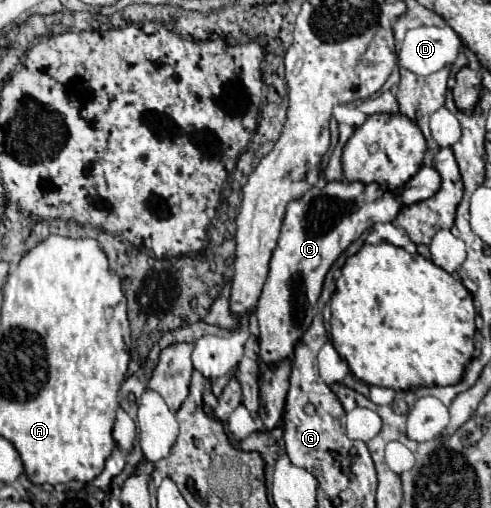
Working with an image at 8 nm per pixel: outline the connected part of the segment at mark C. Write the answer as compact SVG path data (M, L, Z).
M422 166L400 190L400 196L382 190L378 184L332 180L324 188L310 188L298 200L286 206L278 248L270 260L270 274L256 306L260 324L260 364L276 364L292 356L294 344L308 330L316 314L316 300L322 282L334 260L374 222L392 222L402 206L418 204L434 196L440 188L440 176L434 168Z

